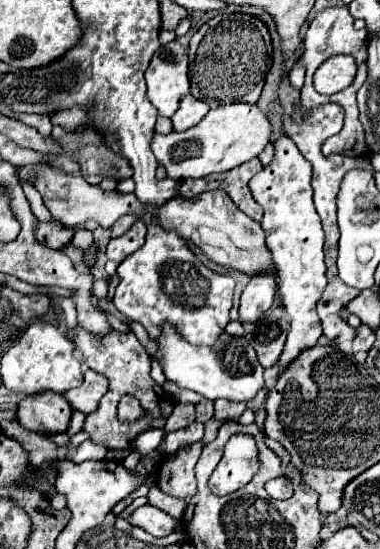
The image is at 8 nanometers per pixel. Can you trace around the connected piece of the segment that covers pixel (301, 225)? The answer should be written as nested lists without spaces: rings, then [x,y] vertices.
[[[280,136],[274,142],[274,158],[250,180],[248,188],[252,198],[264,208],[262,228],[266,232],[266,246],[272,252],[272,260],[278,270],[278,294],[282,306],[290,316],[290,334],[280,354],[276,368],[278,374],[288,370],[288,366],[306,348],[312,348],[322,336],[322,324],[316,314],[316,302],[326,288],[326,266],[324,266],[324,232],[320,216],[312,202],[312,166],[300,154],[298,146],[288,138]]]

